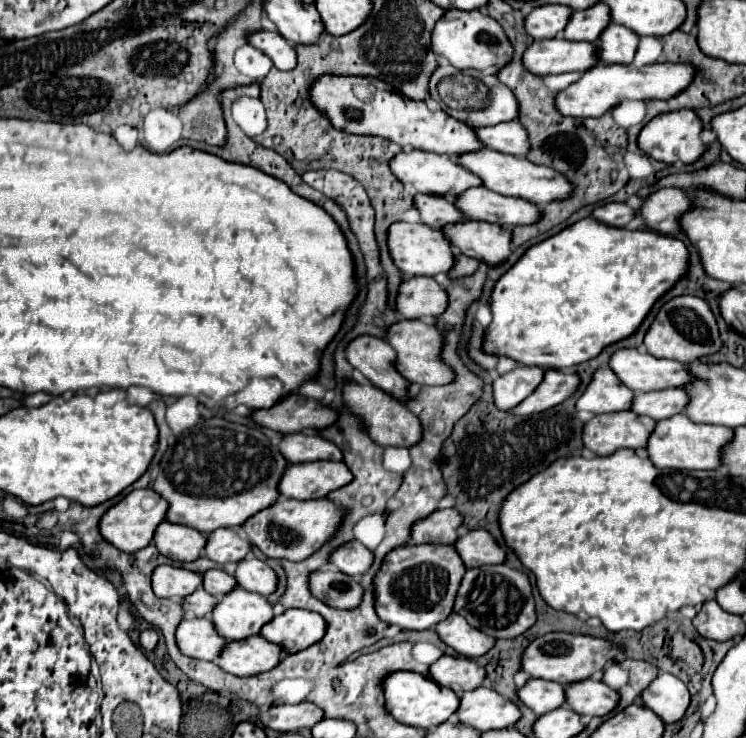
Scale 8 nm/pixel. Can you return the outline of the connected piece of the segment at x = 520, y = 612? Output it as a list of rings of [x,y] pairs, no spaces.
[[[482,565],[468,569],[458,589],[454,611],[460,613],[472,627],[496,639],[514,639],[526,633],[536,623],[536,607],[530,579],[526,573],[510,569],[508,565]]]

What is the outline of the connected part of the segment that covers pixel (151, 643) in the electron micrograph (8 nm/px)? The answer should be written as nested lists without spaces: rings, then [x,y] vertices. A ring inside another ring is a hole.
[[[146,629],[146,631],[140,633],[140,645],[142,645],[146,651],[154,651],[156,643],[158,643],[158,633],[156,633],[156,629]]]

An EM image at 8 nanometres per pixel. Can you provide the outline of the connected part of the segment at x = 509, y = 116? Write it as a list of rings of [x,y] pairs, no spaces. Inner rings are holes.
[[[474,69],[466,71],[466,73],[482,79],[484,85],[490,89],[490,105],[484,107],[484,109],[478,109],[474,113],[454,111],[454,109],[448,109],[446,105],[442,105],[448,115],[452,115],[458,121],[464,121],[468,127],[474,127],[474,129],[518,119],[518,111],[520,111],[518,99],[514,97],[514,93],[506,85],[502,85],[498,81],[498,77],[494,73],[480,73],[480,71],[474,71]]]

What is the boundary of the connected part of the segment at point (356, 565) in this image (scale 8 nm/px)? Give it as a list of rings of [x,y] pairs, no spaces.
[[[352,541],[336,549],[330,557],[330,563],[338,567],[342,573],[362,575],[372,567],[374,553],[368,547],[364,547],[360,541]]]

